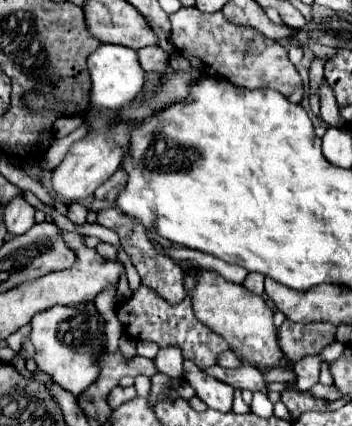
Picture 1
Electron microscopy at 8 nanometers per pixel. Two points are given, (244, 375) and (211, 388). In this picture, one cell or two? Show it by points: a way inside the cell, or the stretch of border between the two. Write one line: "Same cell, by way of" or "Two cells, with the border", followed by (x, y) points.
Two cells, with the border (204, 370), (205, 374), (211, 375), (213, 378), (219, 379), (221, 382), (227, 383), (229, 386), (232, 386), (235, 389)

